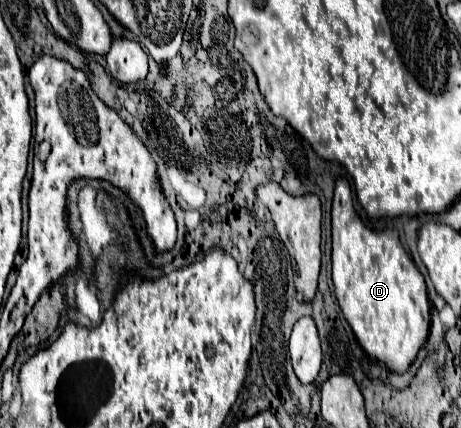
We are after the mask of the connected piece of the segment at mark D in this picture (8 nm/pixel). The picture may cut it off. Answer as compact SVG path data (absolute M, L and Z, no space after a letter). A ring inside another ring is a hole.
M344 177L336 180L332 200L332 284L340 310L364 352L390 372L406 372L428 338L430 300L426 284L394 230L368 230L360 220Z

